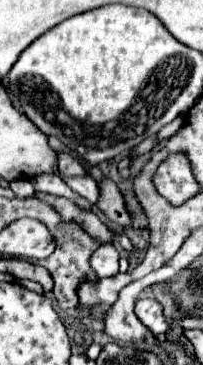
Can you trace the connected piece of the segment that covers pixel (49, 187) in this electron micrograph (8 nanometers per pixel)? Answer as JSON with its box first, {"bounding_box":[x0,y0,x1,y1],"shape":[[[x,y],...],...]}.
{"bounding_box":[32,173,92,209],"shape":[[[40,173],[38,177],[32,179],[32,185],[36,191],[42,191],[42,193],[54,193],[54,195],[62,195],[62,197],[68,197],[72,199],[78,207],[84,207],[84,209],[92,209],[92,203],[86,201],[84,197],[80,197],[78,193],[74,193],[66,183],[62,183],[62,179],[54,173]]]}

